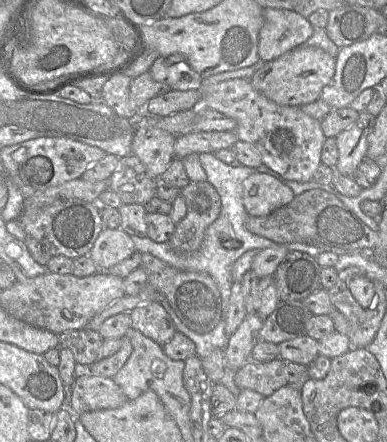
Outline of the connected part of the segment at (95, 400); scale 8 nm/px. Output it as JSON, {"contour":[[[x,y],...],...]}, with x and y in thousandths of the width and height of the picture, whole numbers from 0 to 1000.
{"contour":[[[233,844],[194,857],[178,925],[194,941],[222,932],[300,925],[331,905],[292,855]]]}

